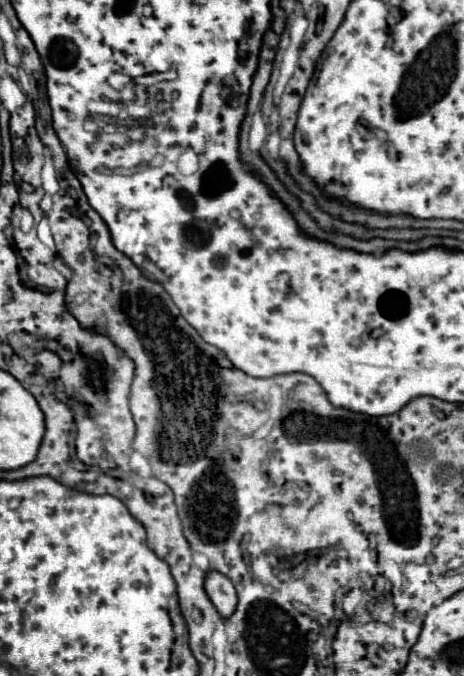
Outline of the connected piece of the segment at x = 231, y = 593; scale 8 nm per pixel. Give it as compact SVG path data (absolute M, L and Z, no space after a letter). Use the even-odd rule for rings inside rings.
M209 572L205 586L207 586L207 596L211 598L219 614L223 618L229 618L237 608L237 594L233 582L219 572Z

